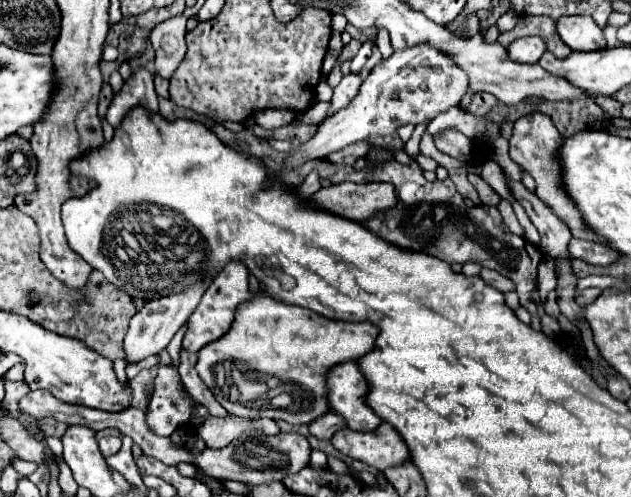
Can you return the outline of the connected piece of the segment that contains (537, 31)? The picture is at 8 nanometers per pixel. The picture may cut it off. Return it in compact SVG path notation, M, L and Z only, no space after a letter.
M519 16L515 28L509 32L501 32L497 40L507 48L515 38L523 36L539 36L547 44L547 50L553 52L557 58L567 58L573 52L569 50L569 46L565 46L565 42L561 42L555 30L555 20L549 16Z

